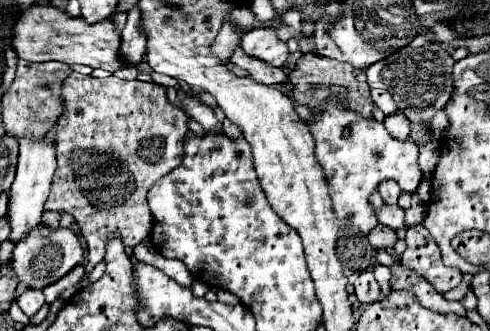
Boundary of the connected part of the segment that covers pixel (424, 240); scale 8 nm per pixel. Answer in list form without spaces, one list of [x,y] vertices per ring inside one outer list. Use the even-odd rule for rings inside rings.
[[[418,224],[406,230],[406,252],[402,254],[402,264],[420,272],[440,294],[456,288],[462,282],[462,272],[442,264],[440,248],[430,236],[430,232]]]

